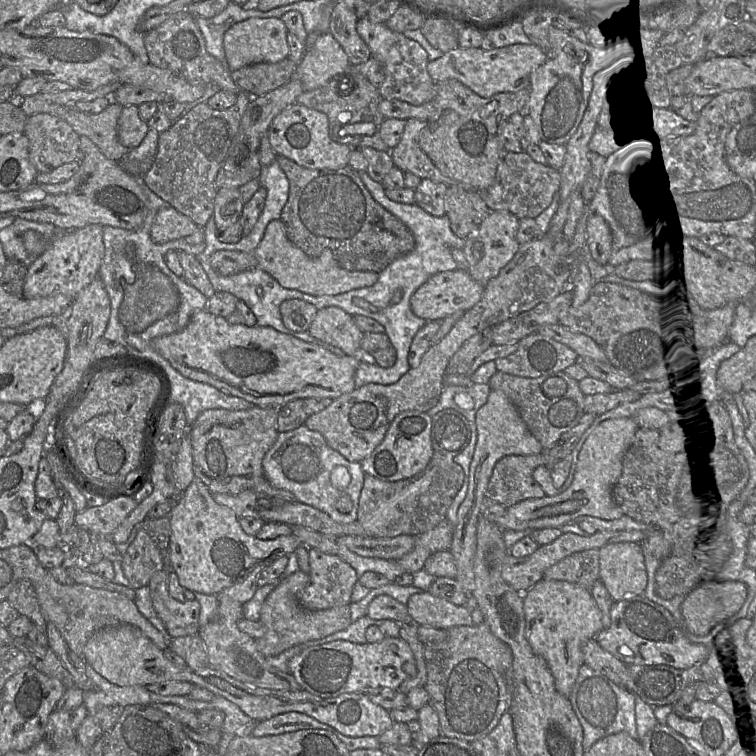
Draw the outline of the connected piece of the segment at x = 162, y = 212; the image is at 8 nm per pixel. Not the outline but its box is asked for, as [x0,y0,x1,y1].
[150,205,200,244]

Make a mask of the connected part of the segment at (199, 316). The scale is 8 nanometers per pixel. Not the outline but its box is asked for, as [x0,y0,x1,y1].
[152,309,361,407]

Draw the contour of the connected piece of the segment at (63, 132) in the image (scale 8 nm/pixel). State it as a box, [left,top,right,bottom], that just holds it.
[23,113,80,173]

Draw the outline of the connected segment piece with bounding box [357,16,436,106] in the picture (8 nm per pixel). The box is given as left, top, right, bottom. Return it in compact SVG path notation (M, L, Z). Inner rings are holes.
M367 16L357 22L357 32L370 49L371 57L383 67L385 79L378 87L383 100L397 99L420 106L434 99L436 84L427 71L428 54L416 41L390 30L385 23L373 23Z

